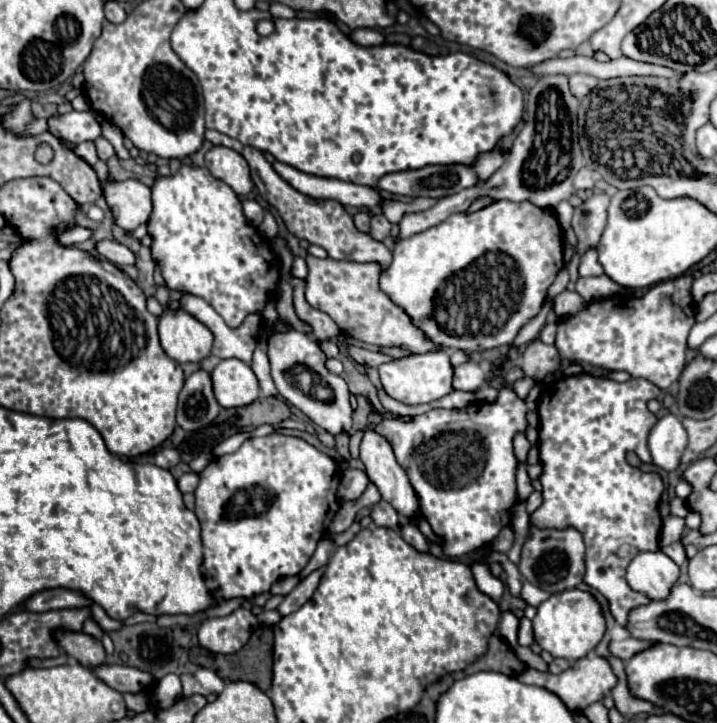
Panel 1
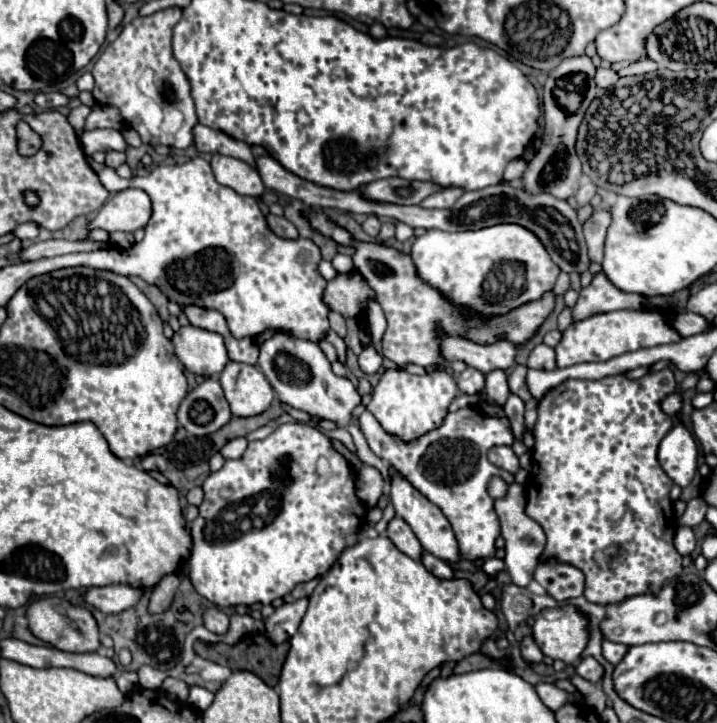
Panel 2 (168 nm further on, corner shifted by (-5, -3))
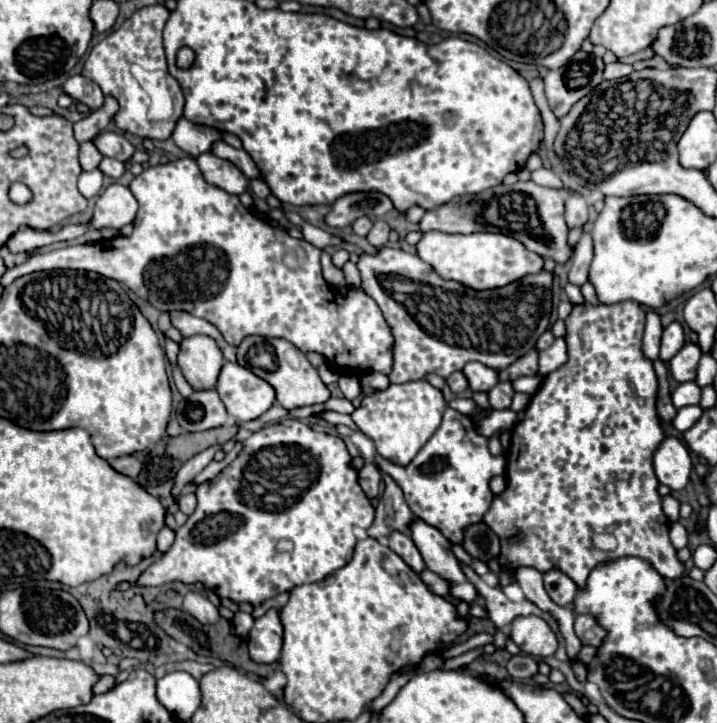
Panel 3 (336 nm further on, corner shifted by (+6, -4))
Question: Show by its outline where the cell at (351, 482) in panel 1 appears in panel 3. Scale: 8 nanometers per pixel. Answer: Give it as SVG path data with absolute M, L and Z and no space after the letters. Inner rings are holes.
M366 463L360 471L360 487L364 489L364 493L374 499L378 495L378 489L380 489L380 471L374 463Z

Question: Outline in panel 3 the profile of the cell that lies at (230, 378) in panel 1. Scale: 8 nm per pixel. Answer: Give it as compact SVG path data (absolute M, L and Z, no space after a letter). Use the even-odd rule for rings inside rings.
M230 361L222 367L216 391L228 415L238 421L258 419L276 403L276 393L270 383Z

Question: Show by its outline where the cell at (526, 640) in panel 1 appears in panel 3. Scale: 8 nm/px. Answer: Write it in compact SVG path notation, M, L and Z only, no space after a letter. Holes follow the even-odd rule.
M520 653L520 655L516 655L516 657L512 657L512 659L508 661L506 671L508 671L510 677L516 679L516 681L530 679L530 677L534 677L534 675L538 673L538 659Z

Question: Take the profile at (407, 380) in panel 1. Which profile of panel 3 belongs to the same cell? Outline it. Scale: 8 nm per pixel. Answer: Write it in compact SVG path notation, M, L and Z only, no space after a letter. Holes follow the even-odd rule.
M410 381L402 385L390 385L386 391L376 391L374 395L364 397L362 405L352 413L352 419L358 429L376 443L376 449L384 459L408 467L420 447L424 447L424 443L440 427L446 407L448 403L444 401L440 389L432 387L428 381Z

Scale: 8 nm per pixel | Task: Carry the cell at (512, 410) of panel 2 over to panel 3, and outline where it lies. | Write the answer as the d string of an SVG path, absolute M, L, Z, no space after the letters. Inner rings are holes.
M500 381L500 383L488 393L490 405L492 405L494 409L508 409L508 407L510 407L510 401L512 401L512 395L514 395L512 385Z

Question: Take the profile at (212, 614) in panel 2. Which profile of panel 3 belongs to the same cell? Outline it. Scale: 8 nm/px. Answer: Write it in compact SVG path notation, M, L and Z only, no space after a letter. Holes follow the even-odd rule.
M190 591L186 597L184 597L184 609L194 615L200 623L204 625L210 625L210 623L216 623L218 621L218 607L208 599L204 597L202 593L198 591Z

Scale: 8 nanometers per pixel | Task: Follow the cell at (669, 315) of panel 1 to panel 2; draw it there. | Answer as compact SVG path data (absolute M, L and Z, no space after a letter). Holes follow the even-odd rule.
M615 310L615 312L601 312L593 314L585 320L573 322L565 332L563 340L555 346L557 352L557 366L573 366L579 362L601 362L601 360L611 360L619 354L633 352L639 348L649 348L649 346L659 346L659 344L673 344L683 340L681 334L673 328L671 322L661 322L665 320L665 314L659 310Z

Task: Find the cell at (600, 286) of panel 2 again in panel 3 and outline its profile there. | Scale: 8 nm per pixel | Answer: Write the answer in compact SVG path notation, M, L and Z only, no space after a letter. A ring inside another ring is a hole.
M624 301L624 303L616 303L616 305L574 305L572 313L566 319L566 345L568 345L568 361L566 365L562 365L560 369L552 371L550 375L544 377L540 389L532 395L530 405L526 407L526 415L524 419L514 427L512 431L512 443L510 443L510 451L508 457L510 459L510 475L508 475L508 461L506 461L506 487L500 495L494 497L488 513L484 515L484 523L500 537L502 541L502 555L500 555L500 587L514 583L514 573L520 567L534 567L540 573L546 573L550 569L560 569L564 571L578 587L586 585L588 573L594 569L596 563L600 561L612 561L618 557L626 557L626 555L634 555L634 557L642 557L648 559L654 569L664 575L666 579L678 579L684 573L684 563L680 563L680 559L676 557L676 549L672 547L670 539L668 539L668 527L670 521L662 511L662 499L658 495L658 479L652 471L652 455L656 451L656 447L660 445L660 439L664 439L658 415L656 415L656 393L658 393L658 379L654 373L654 365L650 359L644 357L642 353L642 335L644 335L644 323L646 323L646 311L632 301ZM594 535L612 535L616 539L616 547L610 551L598 549L594 547Z

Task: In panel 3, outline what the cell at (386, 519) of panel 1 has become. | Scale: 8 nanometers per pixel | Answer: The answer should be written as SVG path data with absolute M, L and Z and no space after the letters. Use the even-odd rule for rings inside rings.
M394 531L394 533L388 537L388 547L390 547L392 551L396 551L418 575L426 569L424 559L422 559L418 547L414 545L414 541L412 541L408 535Z

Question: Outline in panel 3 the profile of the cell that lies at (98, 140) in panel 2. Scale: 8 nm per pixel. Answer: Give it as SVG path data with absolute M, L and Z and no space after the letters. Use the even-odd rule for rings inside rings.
M112 131L100 135L98 139L94 139L94 143L104 157L112 157L112 159L118 159L122 163L126 163L136 151L134 145L124 135L118 135L118 133L112 133Z

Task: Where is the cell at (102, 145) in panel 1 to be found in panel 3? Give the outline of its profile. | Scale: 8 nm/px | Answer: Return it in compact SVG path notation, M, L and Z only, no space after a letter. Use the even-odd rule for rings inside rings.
M104 157L102 163L100 163L100 171L112 179L118 179L124 175L126 167L122 161L116 161L116 159L110 159L110 157Z

